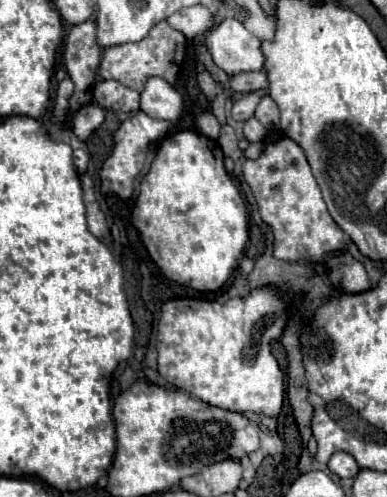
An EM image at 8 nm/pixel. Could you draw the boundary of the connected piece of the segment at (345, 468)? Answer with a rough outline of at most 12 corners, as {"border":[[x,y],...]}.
{"border":[[333,453],[327,467],[341,479],[355,477],[359,465],[349,453]]}

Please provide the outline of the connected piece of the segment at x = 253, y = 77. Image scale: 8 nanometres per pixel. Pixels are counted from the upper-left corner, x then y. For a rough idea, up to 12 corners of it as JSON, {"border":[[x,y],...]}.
{"border":[[265,71],[231,75],[229,85],[237,95],[267,87]]}

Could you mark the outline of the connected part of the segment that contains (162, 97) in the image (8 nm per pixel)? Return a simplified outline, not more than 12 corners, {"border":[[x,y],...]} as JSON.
{"border":[[159,77],[141,91],[141,111],[175,123],[183,95]]}

